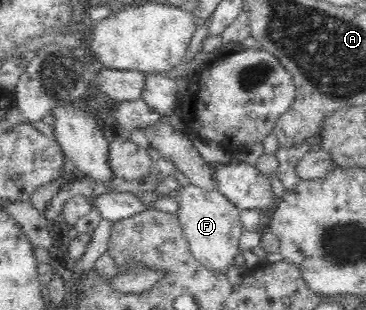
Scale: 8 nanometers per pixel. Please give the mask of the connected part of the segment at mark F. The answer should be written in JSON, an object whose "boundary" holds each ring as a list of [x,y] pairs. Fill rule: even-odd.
{"boundary":[[[189,184],[186,187],[180,186],[175,193],[177,191],[177,213],[192,255],[209,270],[227,274],[231,268],[235,268],[231,266],[235,264],[235,256],[239,254],[240,238],[244,229],[240,217],[241,210],[216,190],[205,190]]]}

